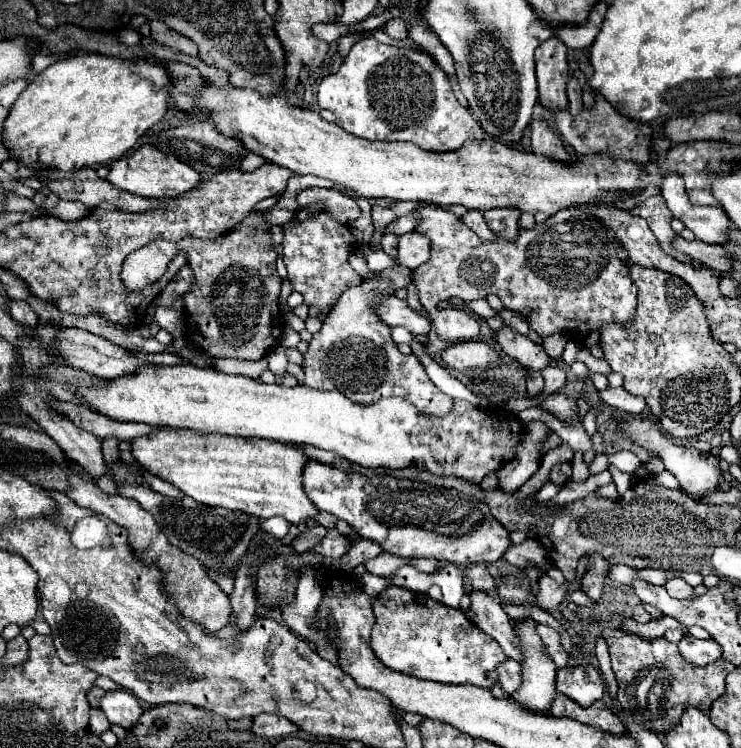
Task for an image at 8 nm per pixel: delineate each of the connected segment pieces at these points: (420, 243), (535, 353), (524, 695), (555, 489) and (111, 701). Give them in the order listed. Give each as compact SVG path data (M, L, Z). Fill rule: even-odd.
M413 230L413 232L403 234L399 238L399 248L397 250L399 250L397 262L415 270L417 266L421 266L421 264L425 264L429 260L431 242L429 242L429 238L425 238L423 234L417 234Z
M503 326L503 330L497 332L497 342L507 356L515 358L525 368L543 370L551 362L541 344L535 344L527 336L513 332L509 326Z
M525 618L521 626L515 628L515 634L523 646L525 660L523 666L523 686L519 692L510 696L516 702L525 702L525 706L533 706L533 710L549 712L549 706L555 696L555 664L545 654L545 646L535 632L535 622Z
M548 481L547 484L536 493L535 498L533 499L533 503L541 504L542 502L545 503L555 497L560 490L565 486L566 483L562 485L555 485L551 481Z
M117 690L117 692L105 692L101 700L101 710L109 718L109 722L123 726L125 730L133 728L143 714L143 708L139 700L127 692L127 690Z

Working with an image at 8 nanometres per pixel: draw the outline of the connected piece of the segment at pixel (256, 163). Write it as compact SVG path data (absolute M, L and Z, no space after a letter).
M251 154L251 156L245 156L245 158L241 160L239 170L241 170L241 172L253 172L253 170L257 170L259 166L263 166L263 162L265 162L265 158L257 158L255 154Z

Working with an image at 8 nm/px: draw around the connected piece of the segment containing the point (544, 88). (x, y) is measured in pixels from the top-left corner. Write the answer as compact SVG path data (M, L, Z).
M551 38L537 48L537 90L539 102L549 110L567 110L565 86L569 80L567 48L559 38Z

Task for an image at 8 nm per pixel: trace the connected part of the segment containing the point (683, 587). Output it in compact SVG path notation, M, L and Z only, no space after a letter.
M673 578L665 584L667 592L671 598L677 598L677 600L689 600L693 598L693 586L689 586L683 578Z

